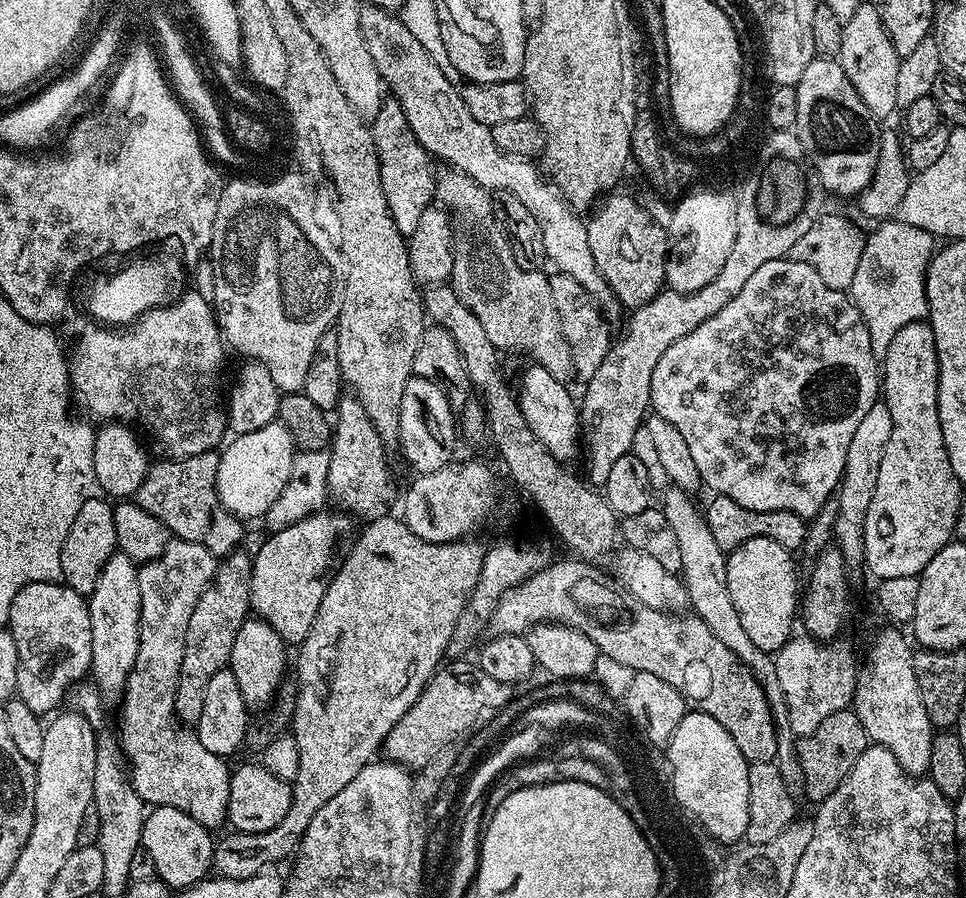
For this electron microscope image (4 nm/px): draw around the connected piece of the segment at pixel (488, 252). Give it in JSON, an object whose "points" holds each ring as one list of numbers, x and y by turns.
{"points":[[456,168,441,169,436,172,434,200,439,207,447,208,451,216,450,287,462,298,470,314,482,322,490,342,498,350,517,348,550,370,552,377,571,381,574,376,572,347,564,338,553,281,547,280,543,271,524,268,516,261,516,251,498,215,493,193]]}

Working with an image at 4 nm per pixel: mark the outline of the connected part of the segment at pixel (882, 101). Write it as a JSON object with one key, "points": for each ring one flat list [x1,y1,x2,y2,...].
{"points":[[860,3,854,18,844,24,838,59,842,70,846,70,846,78,850,78,850,86,858,90,858,98,866,102,866,110,870,110,873,117,881,118,897,111,898,66,902,57,894,50,894,42,890,42,890,34,886,34,879,7,875,3]]}

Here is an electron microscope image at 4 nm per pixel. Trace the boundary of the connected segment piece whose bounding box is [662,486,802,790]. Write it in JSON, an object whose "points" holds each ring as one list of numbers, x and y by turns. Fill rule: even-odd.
{"points":[[675,486,663,489,664,504,662,510,666,514,666,522,670,522,670,530,678,537,678,547,682,553,682,579,684,589,688,592,688,602,691,611,710,630,714,630,714,638,719,638,748,669,756,676,756,681,764,688,768,699,768,705,772,707,772,716,776,719,776,733,778,734,778,750,776,751,775,763,787,782,789,788,796,790,802,785,802,768,796,760,797,741,792,735,788,725,786,714,786,702,782,698,782,686,778,686,778,674,773,657,769,653,758,650,754,646,742,622,738,622,738,610,734,610,734,602,730,602,730,589,726,586,726,562,728,557,718,546,714,534,710,534,710,526,704,520,703,511,698,507,692,508,693,500,689,493,682,491]]}

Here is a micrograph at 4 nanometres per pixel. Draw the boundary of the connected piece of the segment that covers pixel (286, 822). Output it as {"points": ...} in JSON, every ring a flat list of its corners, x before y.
{"points":[[396,514,380,516,376,520,367,521,365,528,368,529,361,536,359,533,355,537,352,551,339,561,338,567,333,571,332,580,328,583,326,594,322,594,322,606,318,606,314,626,304,643,299,645,300,657,297,660,295,657,294,660,296,676,300,679,300,684,304,689,299,689,296,692,296,708,292,711,290,725,290,734,298,742,298,778,290,781,292,785,290,810,286,810,286,818,282,818,282,822,278,822,278,826,274,826,270,830,262,830,261,832,232,830,229,831,229,836,224,836,221,840,219,837,212,849,211,867,211,871,217,877,225,880,237,880,238,878,257,876,260,872,276,866,272,864,282,863,288,855,291,857,299,849,300,839,306,834,306,826,310,826,310,818,314,818,314,814,318,814,318,810,322,810,322,806,326,806,326,802,330,802,330,798,334,798,334,794,339,794,358,775,358,770,362,770,367,764,373,763,377,759,378,753,383,749,386,734,390,734,390,730,398,722,398,718,402,718,402,714,406,714,406,710,410,710,410,706,414,706,414,702,420,697,422,690,428,684,428,679,433,676,437,668,441,667,452,641,452,635,456,632,458,618,464,612,464,607,468,605,468,599,472,597,472,592,476,588,486,551,486,544,476,540,477,538,452,540,449,544,426,542,422,538,418,538,418,534,414,534,414,531,410,530,403,519]]}

